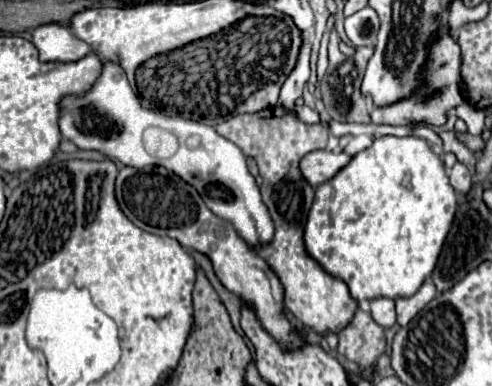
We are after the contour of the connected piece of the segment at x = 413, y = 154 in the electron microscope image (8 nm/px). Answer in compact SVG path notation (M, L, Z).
M378 137L368 149L356 153L330 181L316 189L304 231L306 251L330 275L342 279L356 301L410 297L432 275L444 239L452 227L456 205L456 191L452 191L446 167L426 139Z

